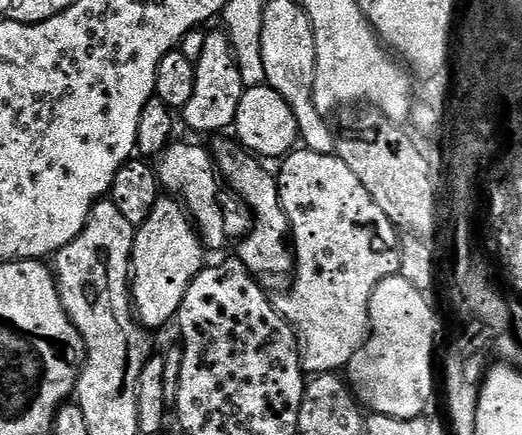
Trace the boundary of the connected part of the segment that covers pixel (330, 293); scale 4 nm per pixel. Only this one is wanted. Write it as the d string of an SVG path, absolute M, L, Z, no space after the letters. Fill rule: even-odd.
M295 150L281 164L282 169L276 172L280 202L284 206L284 214L288 214L294 259L302 256L302 280L293 281L298 283L298 292L310 292L310 296L302 296L302 300L294 304L294 308L298 308L298 312L294 312L294 320L298 320L302 328L314 328L314 324L318 324L318 336L310 332L310 340L318 340L318 356L326 360L329 372L337 373L345 369L342 360L352 359L366 341L372 290L384 278L398 275L402 249L400 232L388 214L372 202L372 194L364 190L364 182L360 182L360 178L344 166L338 155ZM306 272L314 272L314 276L306 280Z

